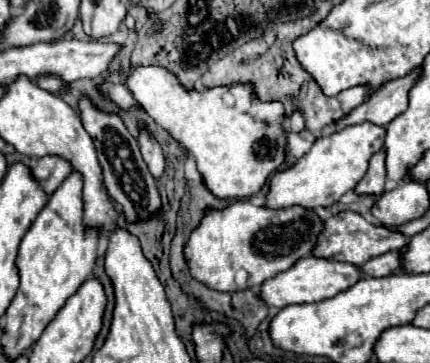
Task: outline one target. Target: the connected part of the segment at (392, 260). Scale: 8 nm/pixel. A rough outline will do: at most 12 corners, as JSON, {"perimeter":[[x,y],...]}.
{"perimeter":[[384,253],[366,261],[364,277],[386,277],[402,271],[400,253]]}

